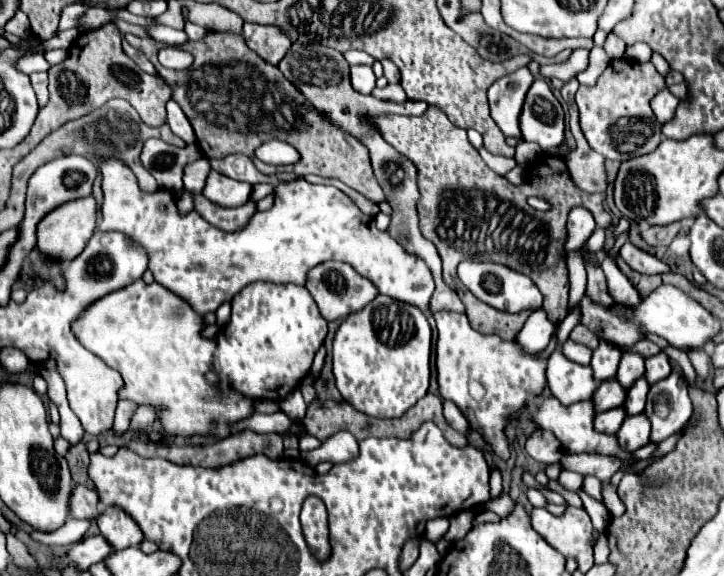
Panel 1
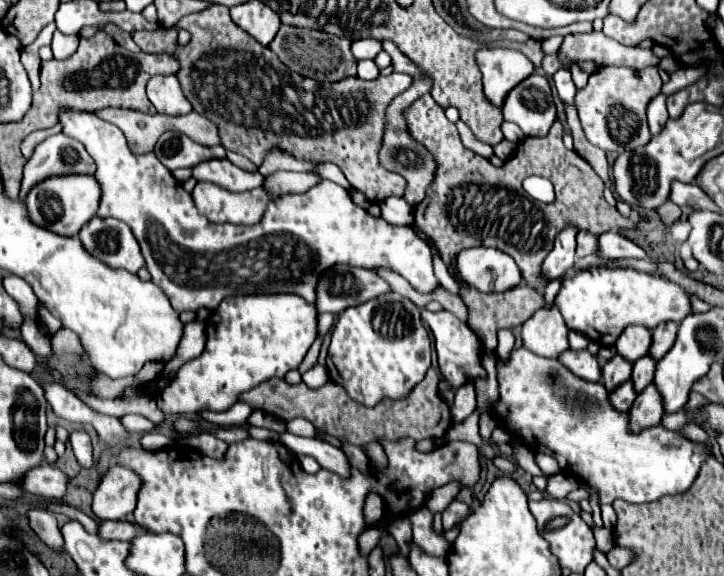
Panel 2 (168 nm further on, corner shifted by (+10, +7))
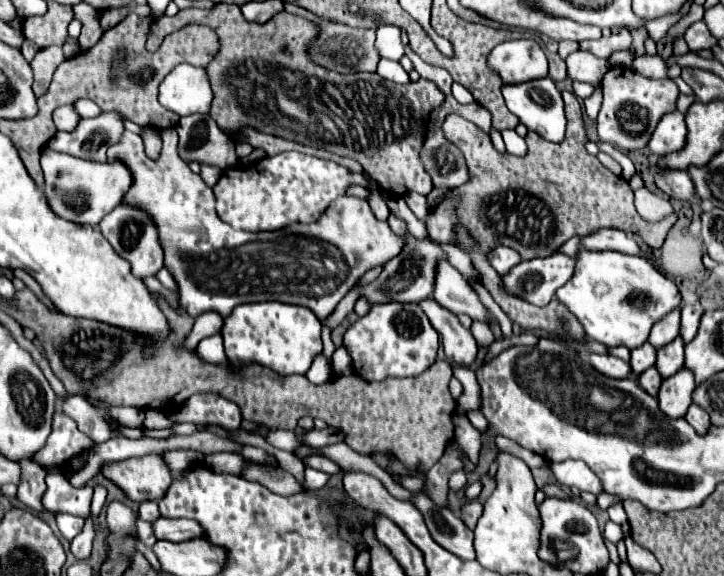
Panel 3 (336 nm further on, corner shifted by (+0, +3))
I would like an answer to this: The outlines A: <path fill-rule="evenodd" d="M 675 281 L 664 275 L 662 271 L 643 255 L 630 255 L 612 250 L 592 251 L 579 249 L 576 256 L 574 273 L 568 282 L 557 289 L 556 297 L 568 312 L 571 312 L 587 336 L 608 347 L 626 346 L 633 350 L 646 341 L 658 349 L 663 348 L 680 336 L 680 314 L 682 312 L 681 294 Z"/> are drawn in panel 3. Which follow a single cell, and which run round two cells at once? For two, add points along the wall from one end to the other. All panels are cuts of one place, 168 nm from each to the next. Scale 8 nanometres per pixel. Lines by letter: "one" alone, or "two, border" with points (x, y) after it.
A: two, border (680, 306), (661, 317), (651, 327), (647, 336), (648, 340)

